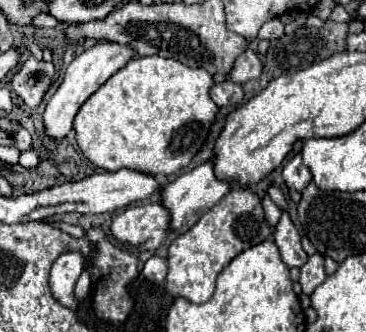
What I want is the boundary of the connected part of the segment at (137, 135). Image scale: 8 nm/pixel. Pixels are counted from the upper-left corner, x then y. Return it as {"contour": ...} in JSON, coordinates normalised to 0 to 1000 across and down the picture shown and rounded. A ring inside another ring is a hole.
{"contour":[[[443,169],[361,175],[284,259],[273,259],[213,331],[202,355],[213,446],[257,500],[301,518],[350,506],[415,530],[481,524],[503,500],[514,500],[525,470],[546,452],[574,392],[574,373],[596,337],[596,319],[568,289],[579,253],[585,241],[563,211],[519,205],[475,175],[443,175]]]}

